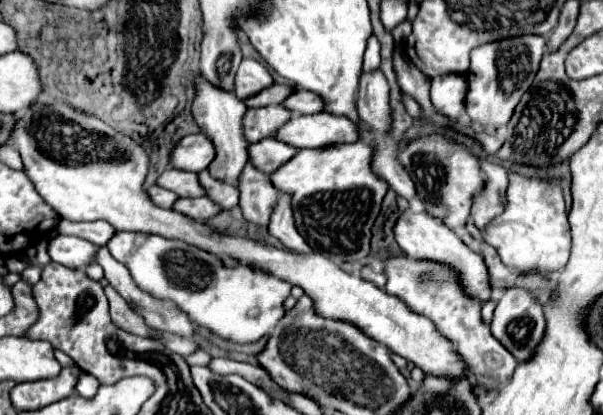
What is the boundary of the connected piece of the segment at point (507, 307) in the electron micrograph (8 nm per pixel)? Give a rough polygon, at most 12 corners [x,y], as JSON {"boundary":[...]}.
{"boundary":[[503,288],[491,332],[525,362],[543,338],[537,296]]}

